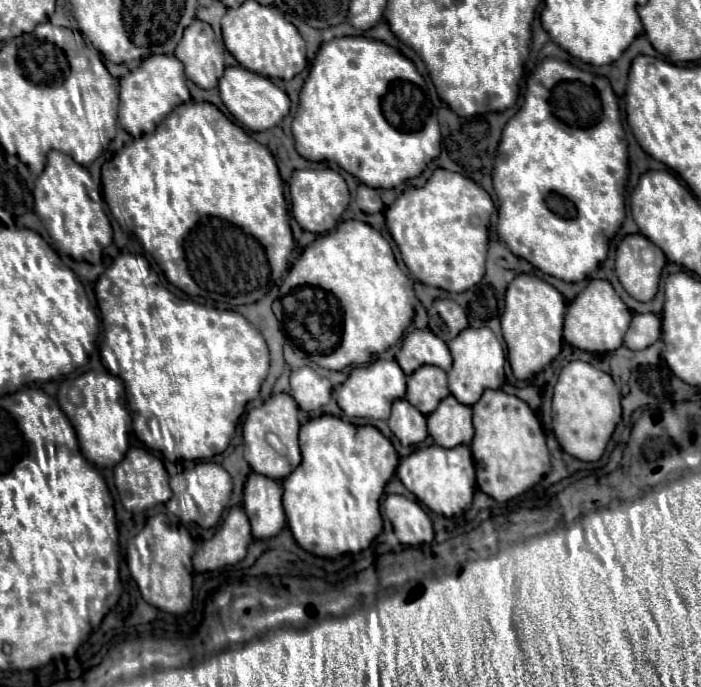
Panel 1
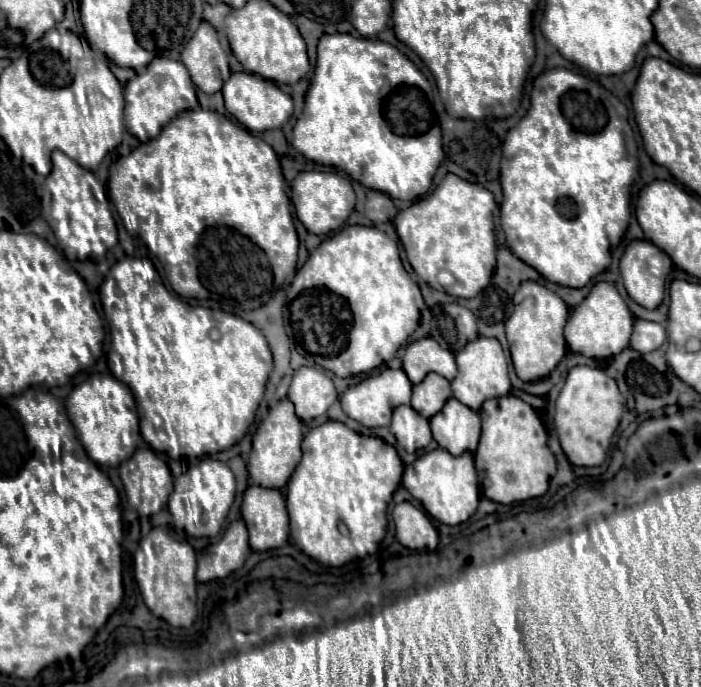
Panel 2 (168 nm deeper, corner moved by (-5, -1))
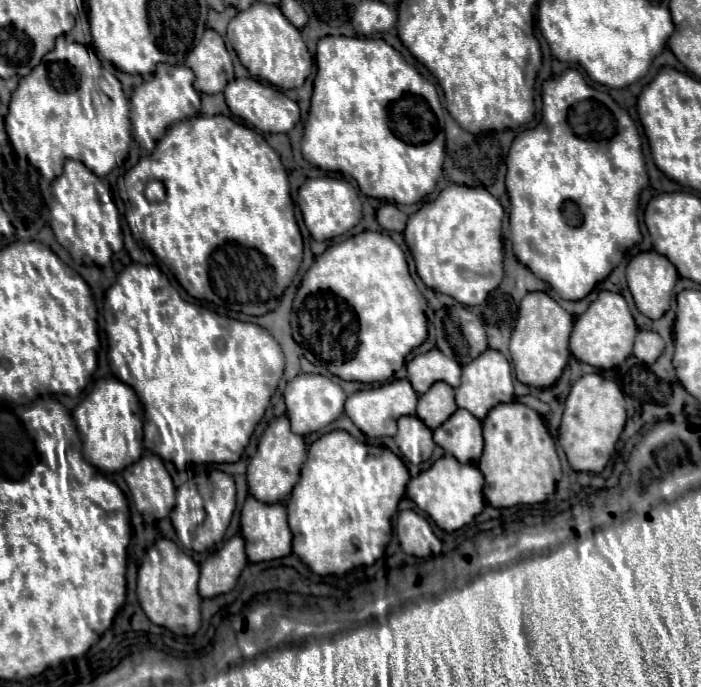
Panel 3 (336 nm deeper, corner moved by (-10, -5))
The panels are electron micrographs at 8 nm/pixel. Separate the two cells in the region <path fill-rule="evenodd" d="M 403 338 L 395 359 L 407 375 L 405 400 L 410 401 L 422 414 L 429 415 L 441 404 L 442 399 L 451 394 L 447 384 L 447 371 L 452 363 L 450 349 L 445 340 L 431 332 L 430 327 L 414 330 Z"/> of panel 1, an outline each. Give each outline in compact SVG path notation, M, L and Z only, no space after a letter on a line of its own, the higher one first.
M430 327L414 330L403 338L395 359L406 375L423 364L438 366L444 371L450 370L452 359L447 342L434 335Z
M423 364L407 375L405 400L410 401L424 415L434 412L441 400L449 394L447 371L438 366Z

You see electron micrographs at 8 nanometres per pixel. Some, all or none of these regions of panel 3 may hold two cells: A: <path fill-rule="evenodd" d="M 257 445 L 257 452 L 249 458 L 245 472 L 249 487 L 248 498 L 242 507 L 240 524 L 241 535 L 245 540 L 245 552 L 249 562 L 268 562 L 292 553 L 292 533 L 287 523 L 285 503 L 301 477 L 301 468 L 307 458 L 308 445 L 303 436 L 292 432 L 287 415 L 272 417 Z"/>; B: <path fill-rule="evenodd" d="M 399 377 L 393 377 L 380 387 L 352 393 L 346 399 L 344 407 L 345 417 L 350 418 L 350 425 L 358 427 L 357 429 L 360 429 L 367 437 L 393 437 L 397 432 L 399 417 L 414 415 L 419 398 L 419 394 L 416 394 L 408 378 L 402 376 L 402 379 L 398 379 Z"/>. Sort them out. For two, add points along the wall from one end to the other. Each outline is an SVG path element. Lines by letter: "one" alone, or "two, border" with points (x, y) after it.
A: two, border (250, 495), (264, 502), (280, 502), (284, 504)
B: one

